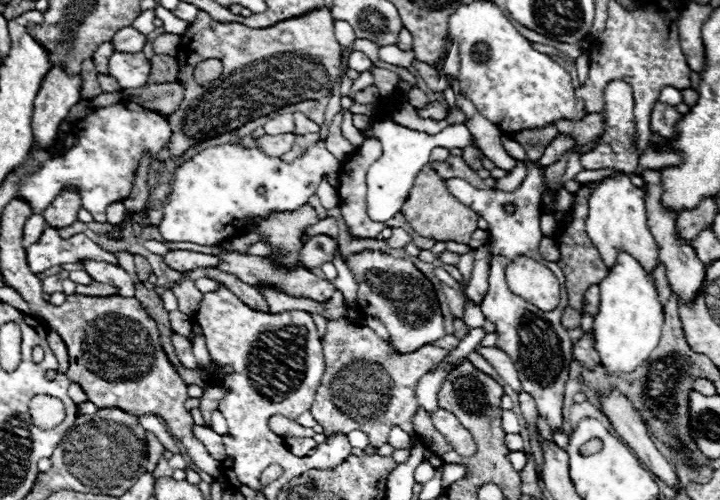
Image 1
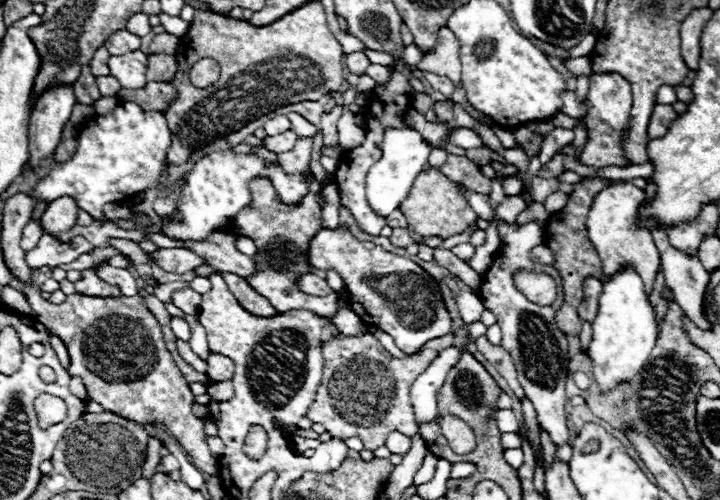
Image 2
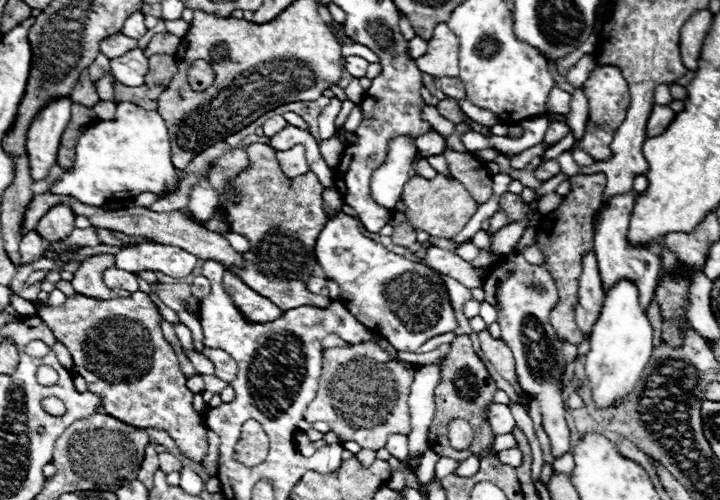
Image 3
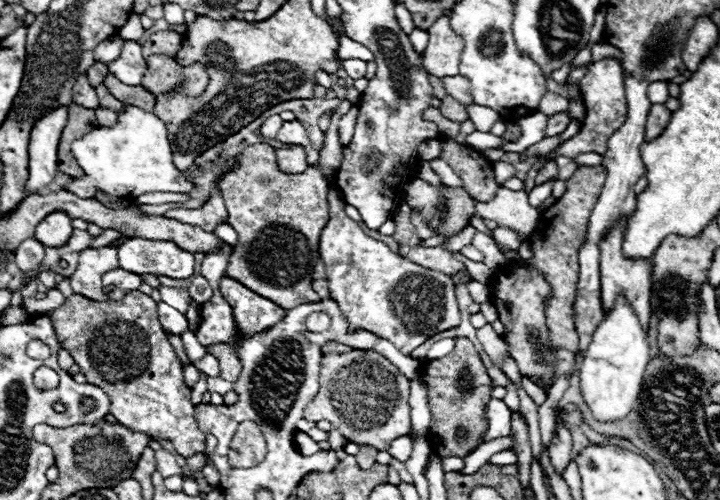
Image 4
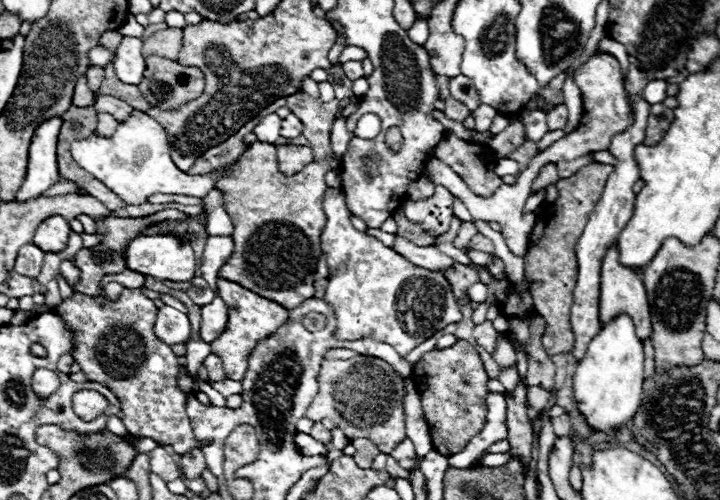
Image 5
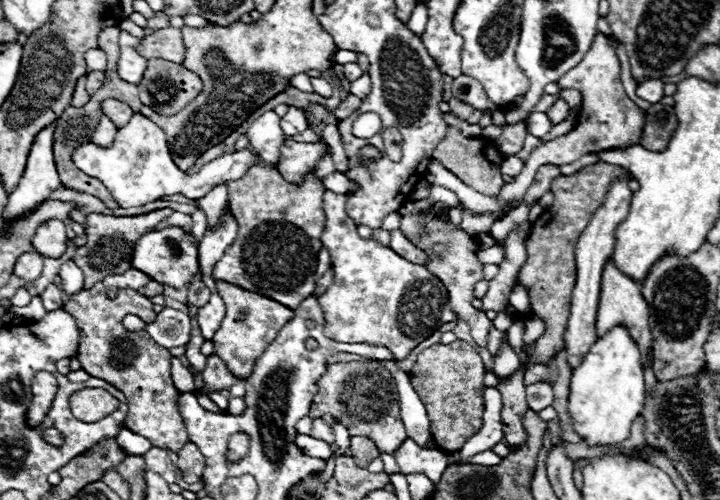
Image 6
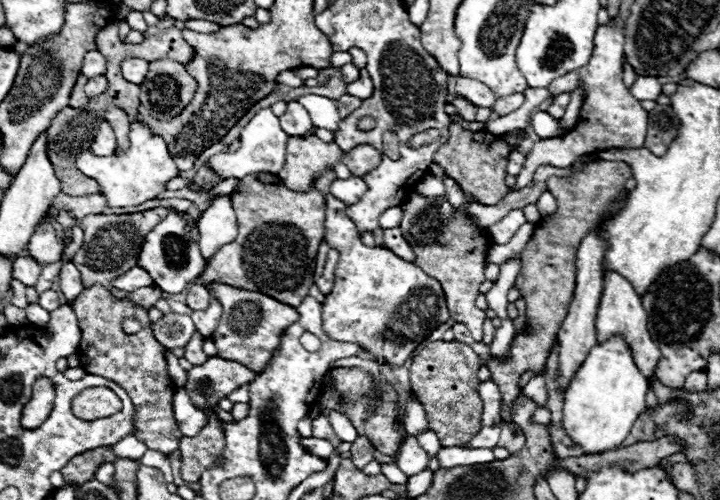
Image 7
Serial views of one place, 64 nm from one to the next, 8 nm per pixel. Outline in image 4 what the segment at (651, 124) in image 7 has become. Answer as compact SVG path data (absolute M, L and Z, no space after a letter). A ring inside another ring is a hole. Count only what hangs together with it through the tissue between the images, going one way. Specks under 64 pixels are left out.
M652 104L648 120L646 120L646 140L658 138L666 130L670 116L672 116L672 112L664 104Z

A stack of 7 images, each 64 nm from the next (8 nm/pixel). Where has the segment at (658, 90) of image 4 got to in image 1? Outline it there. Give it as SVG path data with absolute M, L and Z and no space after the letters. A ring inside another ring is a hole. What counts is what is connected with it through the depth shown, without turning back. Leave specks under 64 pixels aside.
M664 88L664 90L662 90L662 94L660 94L660 102L676 106L676 104L680 104L680 102L682 102L682 94L680 94L680 90L674 90L674 88Z

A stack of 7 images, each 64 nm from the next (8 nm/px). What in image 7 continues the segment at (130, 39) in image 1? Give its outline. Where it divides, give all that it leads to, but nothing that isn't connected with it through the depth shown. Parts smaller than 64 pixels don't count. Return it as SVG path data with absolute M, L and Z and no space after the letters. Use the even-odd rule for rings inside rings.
M98 50L88 52L84 56L84 64L82 64L82 72L80 74L86 76L86 78L94 78L94 76L104 74L104 72L106 72L106 60L104 60L104 56Z

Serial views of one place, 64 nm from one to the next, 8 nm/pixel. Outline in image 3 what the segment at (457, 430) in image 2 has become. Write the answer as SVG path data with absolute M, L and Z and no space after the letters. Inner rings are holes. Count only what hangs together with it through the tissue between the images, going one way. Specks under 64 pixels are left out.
M452 420L448 424L448 440L452 444L452 448L468 448L474 440L474 432L470 428L470 424L466 420Z

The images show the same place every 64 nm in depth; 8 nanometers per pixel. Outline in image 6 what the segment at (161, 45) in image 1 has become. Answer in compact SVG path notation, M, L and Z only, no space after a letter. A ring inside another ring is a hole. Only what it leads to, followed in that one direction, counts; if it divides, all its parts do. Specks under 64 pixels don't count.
M162 28L156 34L146 36L137 47L137 51L147 60L159 57L180 64L186 54L182 32L178 28Z

